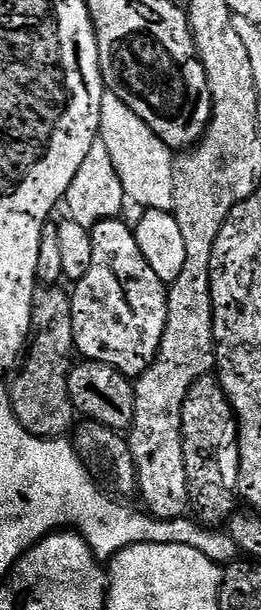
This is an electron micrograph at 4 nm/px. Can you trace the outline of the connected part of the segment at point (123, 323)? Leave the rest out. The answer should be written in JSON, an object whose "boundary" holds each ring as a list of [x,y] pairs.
{"boundary":[[[125,218],[105,219],[95,225],[92,237],[92,269],[73,288],[70,295],[72,305],[72,329],[74,330],[74,346],[83,360],[91,363],[112,365],[120,373],[137,377],[150,368],[160,343],[164,337],[164,329],[168,321],[168,305],[166,304],[167,284],[156,277],[152,265],[144,261],[144,253],[140,253],[140,245],[134,236],[134,227],[125,223]]]}

